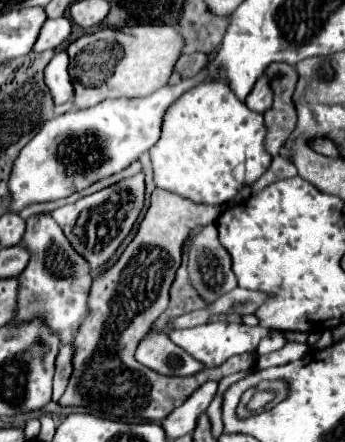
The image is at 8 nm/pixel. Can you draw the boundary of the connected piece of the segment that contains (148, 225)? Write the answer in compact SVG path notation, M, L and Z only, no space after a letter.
M156 189L152 193L150 207L148 207L144 219L140 221L136 237L128 243L128 247L118 257L118 261L112 267L100 271L94 279L94 285L90 291L90 315L82 321L80 331L74 337L76 349L74 349L74 357L72 357L72 377L60 399L62 407L86 407L90 411L98 411L102 415L122 419L122 421L136 421L140 415L144 421L158 423L158 419L164 419L172 409L182 405L204 381L220 381L226 375L254 367L256 355L242 353L242 355L230 357L220 367L202 369L198 375L194 373L192 377L168 377L168 375L158 375L156 371L140 365L132 355L132 349L138 347L144 333L148 333L152 329L154 319L168 307L168 289L170 289L170 285L174 281L174 273L180 265L180 253L182 253L184 239L190 235L192 229L214 223L218 213L220 213L218 205L194 203L194 201L188 201L166 189Z

